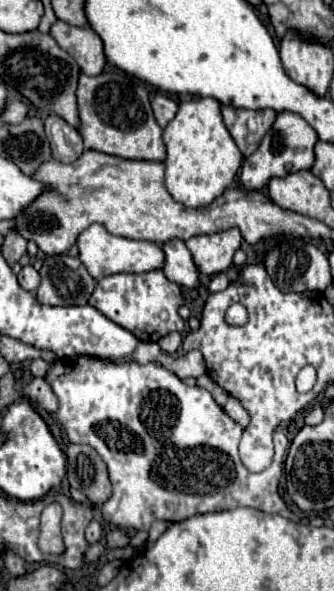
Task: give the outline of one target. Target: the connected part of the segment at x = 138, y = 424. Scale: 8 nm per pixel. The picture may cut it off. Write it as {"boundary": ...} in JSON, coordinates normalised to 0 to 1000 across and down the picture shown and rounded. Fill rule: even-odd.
{"boundary":[[[219,604],[219,607],[171,607],[165,618],[153,621],[147,635],[135,638],[147,645],[147,651],[159,655],[171,675],[177,675],[177,695],[171,695],[171,706],[189,719],[189,726],[201,729],[201,739],[213,750],[254,750],[254,753],[272,753],[296,770],[302,777],[314,780],[314,787],[326,790],[326,810],[338,817],[338,838],[314,848],[308,854],[308,878],[326,882],[326,885],[344,885],[350,892],[362,895],[446,895],[458,882],[548,882],[548,878],[566,878],[578,871],[602,871],[602,868],[626,868],[626,865],[674,865],[674,861],[704,861],[704,858],[763,858],[763,861],[781,861],[793,868],[829,868],[829,871],[847,871],[847,875],[883,875],[859,854],[847,851],[847,844],[835,841],[835,810],[841,810],[841,800],[847,800],[847,780],[853,780],[853,770],[859,770],[859,760],[865,760],[865,743],[853,739],[853,733],[841,729],[823,729],[823,773],[817,773],[817,783],[811,790],[775,797],[775,800],[751,800],[740,797],[740,790],[728,790],[722,777],[716,777],[716,743],[722,743],[722,723],[638,679],[632,665],[590,655],[590,651],[560,651],[548,648],[524,631],[488,624],[476,614],[440,614],[440,618],[416,618],[416,614],[320,614],[320,611],[302,611],[290,604]]]}

